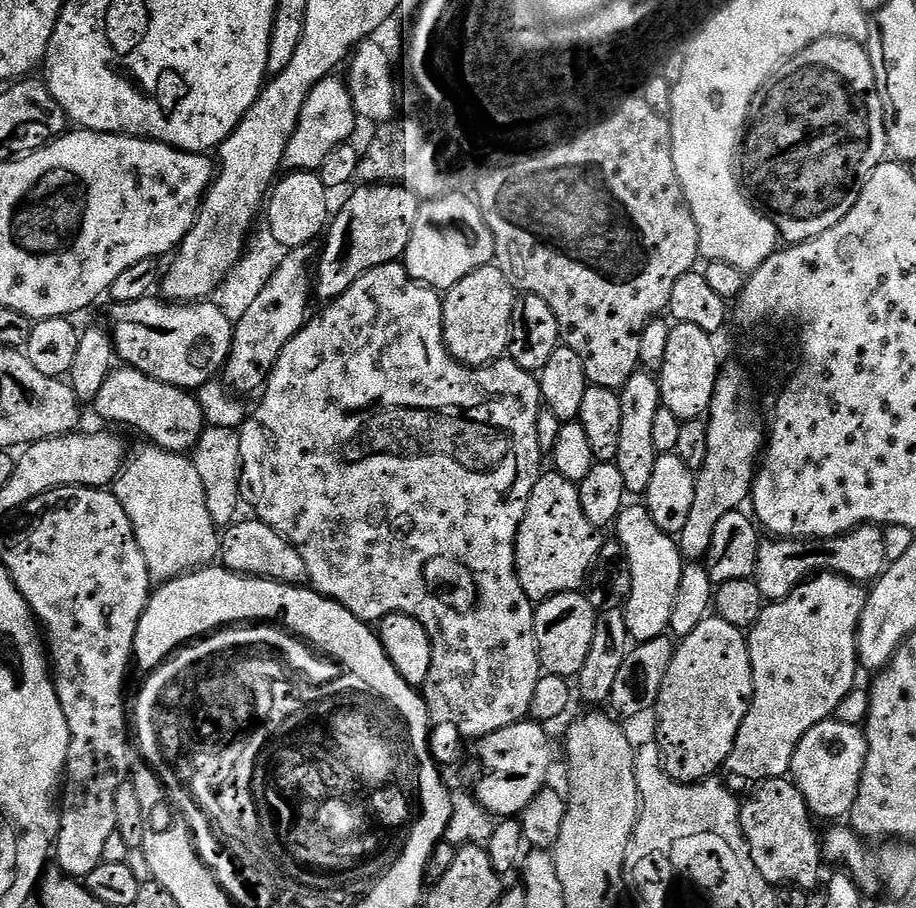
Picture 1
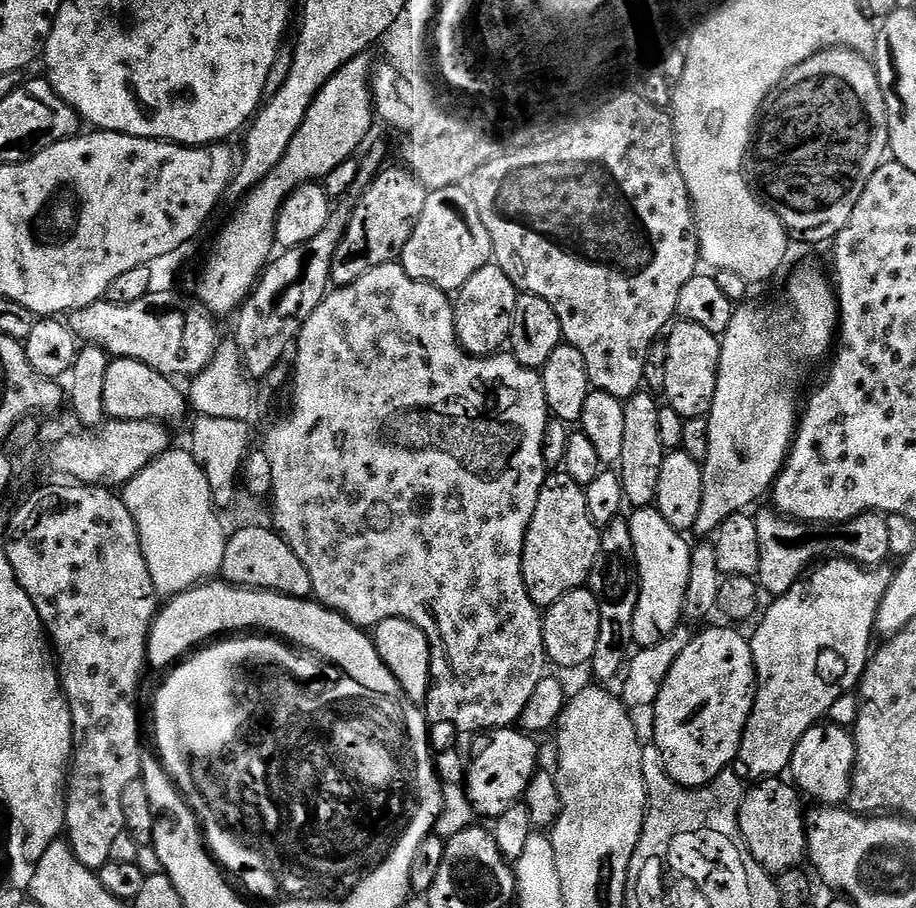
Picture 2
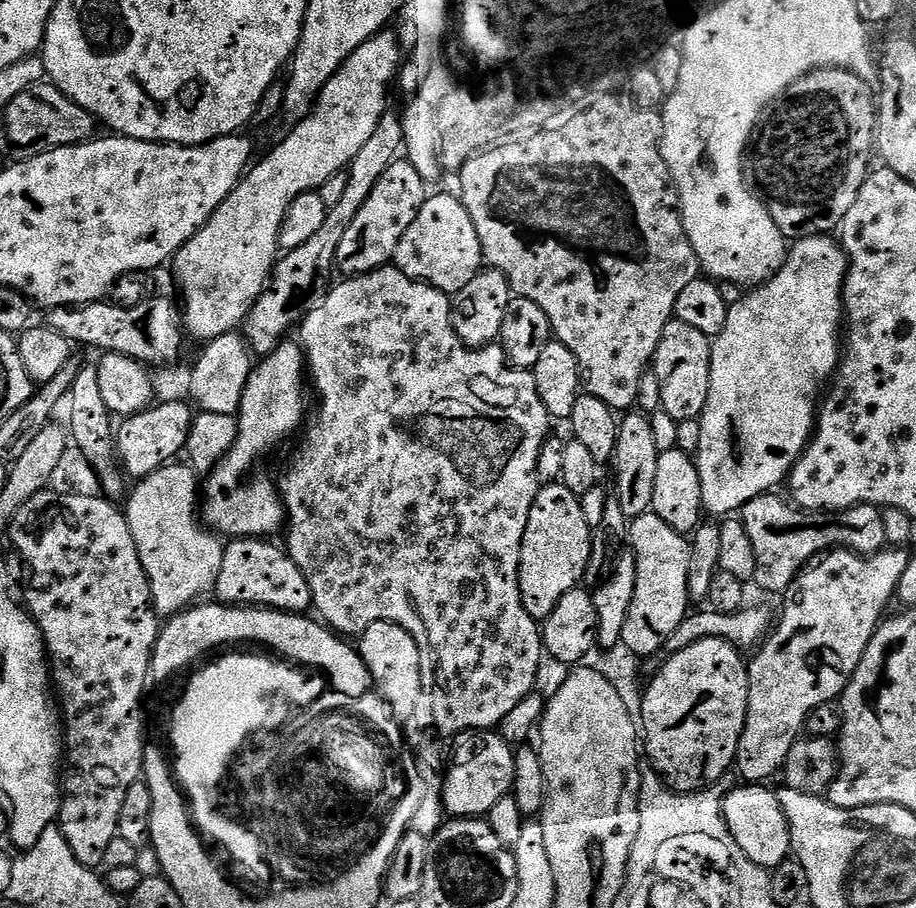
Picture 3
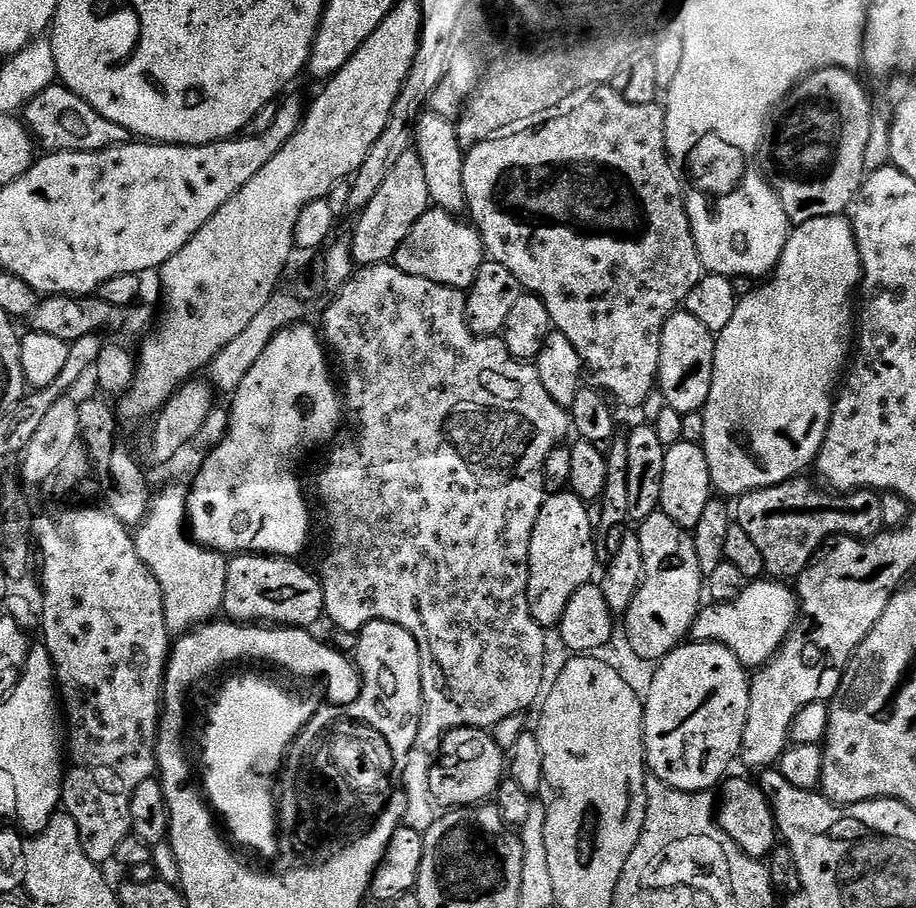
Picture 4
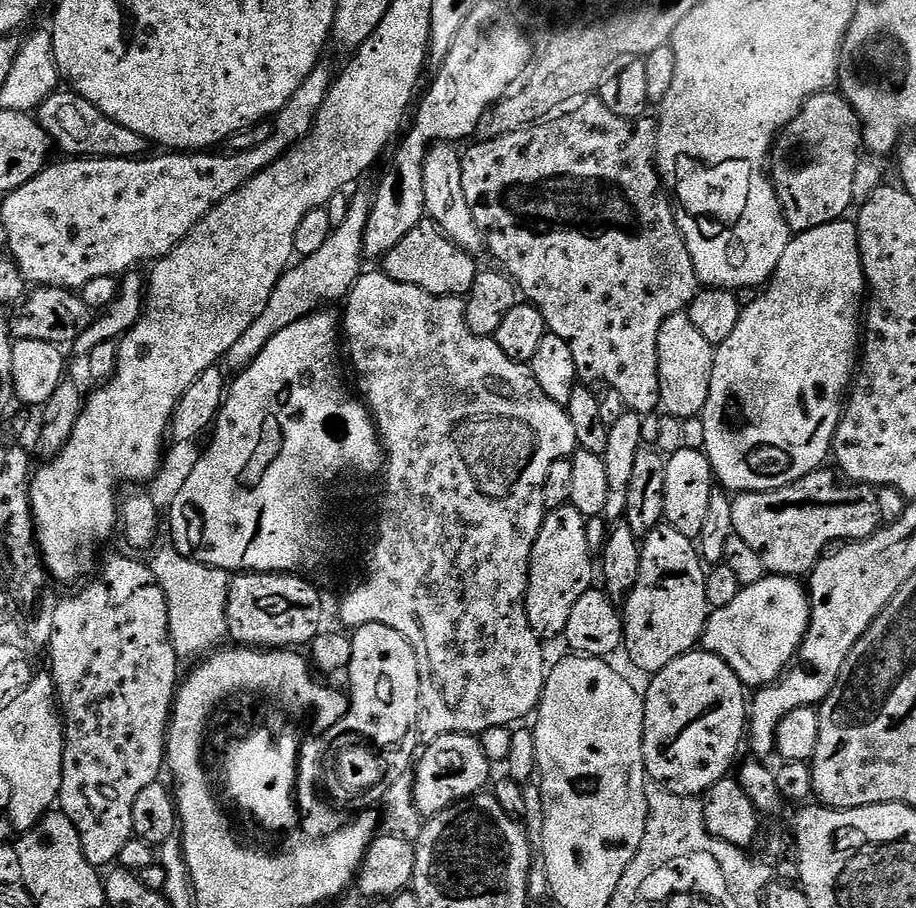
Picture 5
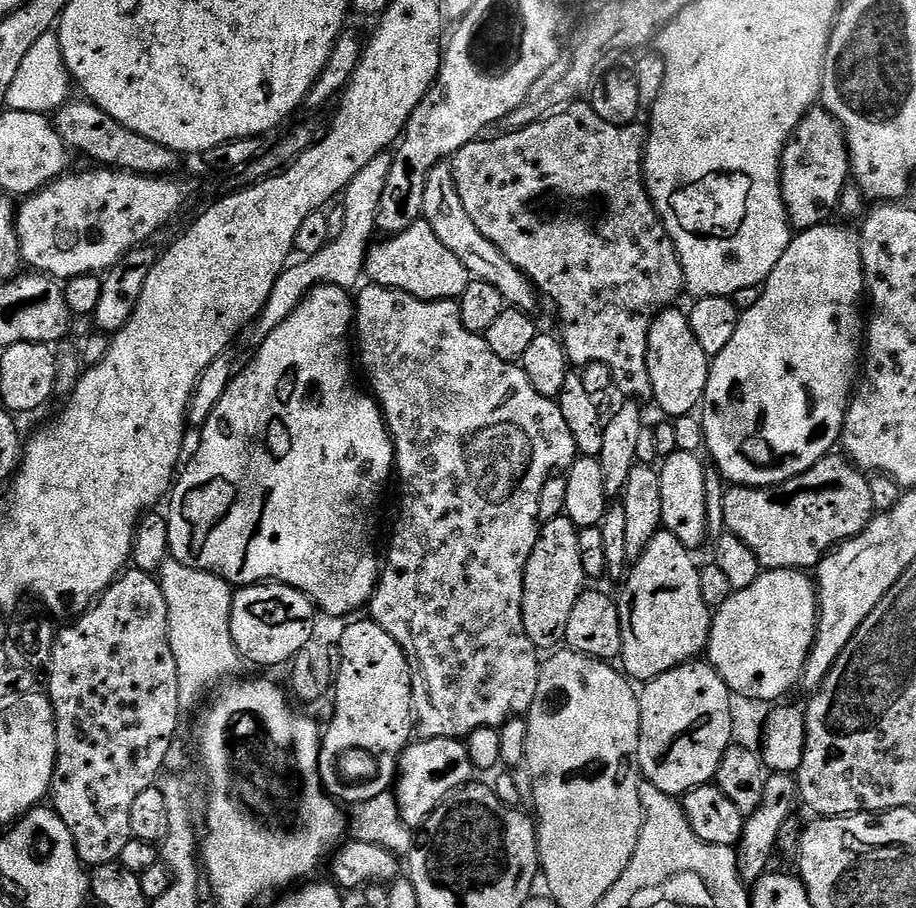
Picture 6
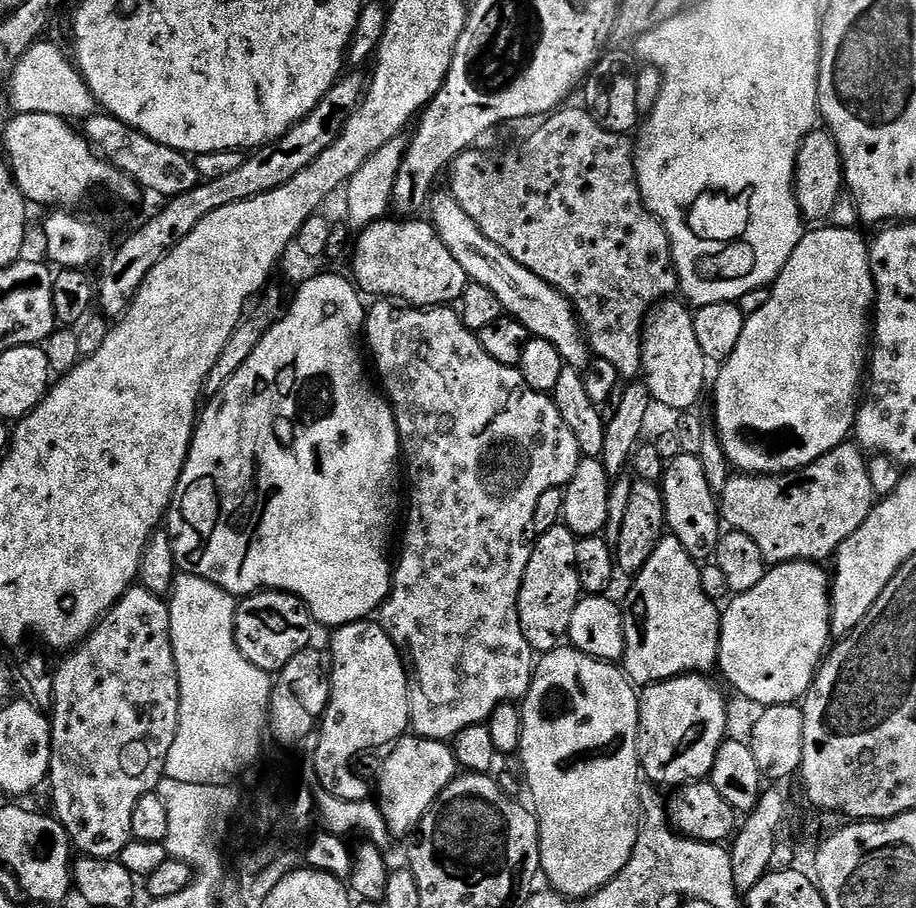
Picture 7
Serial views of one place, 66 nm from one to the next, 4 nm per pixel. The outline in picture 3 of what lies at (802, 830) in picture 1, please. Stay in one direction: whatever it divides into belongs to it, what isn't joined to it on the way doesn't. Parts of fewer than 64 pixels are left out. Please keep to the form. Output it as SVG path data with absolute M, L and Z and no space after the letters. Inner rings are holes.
M744 782L734 787L724 799L724 817L734 842L738 842L742 854L750 863L771 870L789 859L792 851L790 826L780 805L779 795L771 792L768 786L760 782Z

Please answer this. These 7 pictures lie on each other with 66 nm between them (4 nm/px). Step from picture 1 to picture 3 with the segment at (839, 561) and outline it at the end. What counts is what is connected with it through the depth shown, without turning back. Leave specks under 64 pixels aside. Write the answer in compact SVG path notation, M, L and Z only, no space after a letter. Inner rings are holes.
M780 494L754 498L742 509L746 534L750 534L750 543L754 545L754 584L762 591L787 592L796 577L829 550L859 552L862 556L885 551L886 529L882 523L882 511L877 505L859 504L847 508L845 512L806 512L803 508L797 508L791 499L783 500L776 495Z

